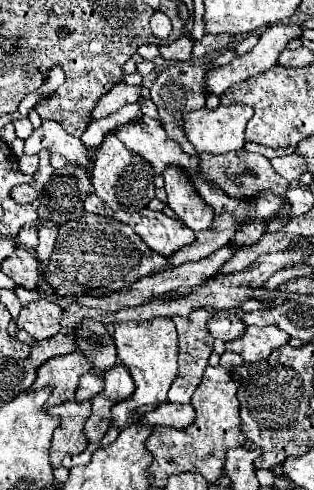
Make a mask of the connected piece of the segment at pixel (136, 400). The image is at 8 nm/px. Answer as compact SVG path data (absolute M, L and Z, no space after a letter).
M153 318L147 321L123 321L115 324L115 346L123 364L131 370L135 380L135 394L129 400L113 406L113 424L125 428L139 420L135 414L141 406L155 406L167 402L167 390L177 376L177 330L171 318Z

